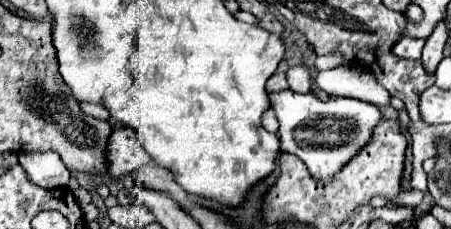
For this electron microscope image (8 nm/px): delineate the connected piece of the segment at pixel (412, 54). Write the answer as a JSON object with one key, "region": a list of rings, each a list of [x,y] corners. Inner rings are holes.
{"region":[[[403,37],[403,41],[399,41],[395,45],[395,55],[403,57],[403,59],[421,59],[421,49],[423,49],[425,41],[423,39],[411,39],[411,37]]]}

